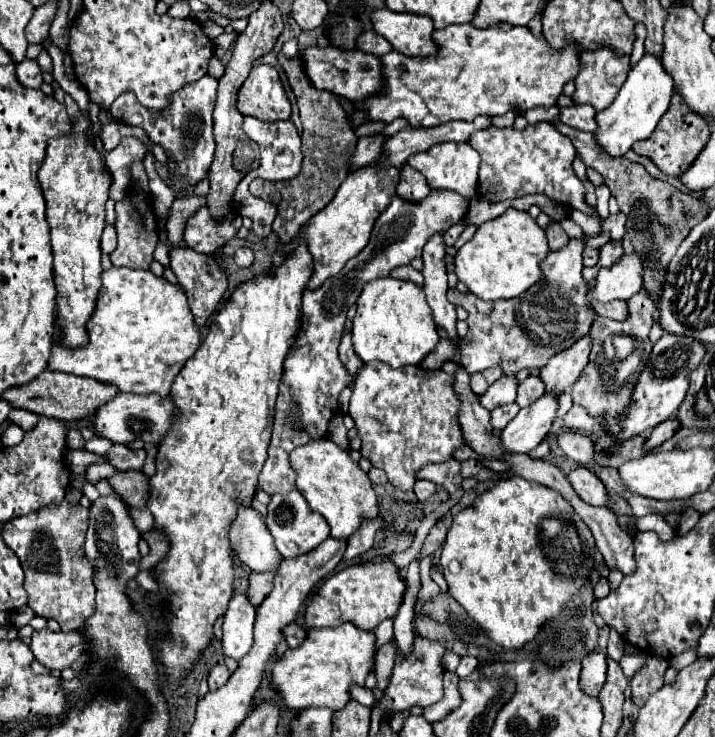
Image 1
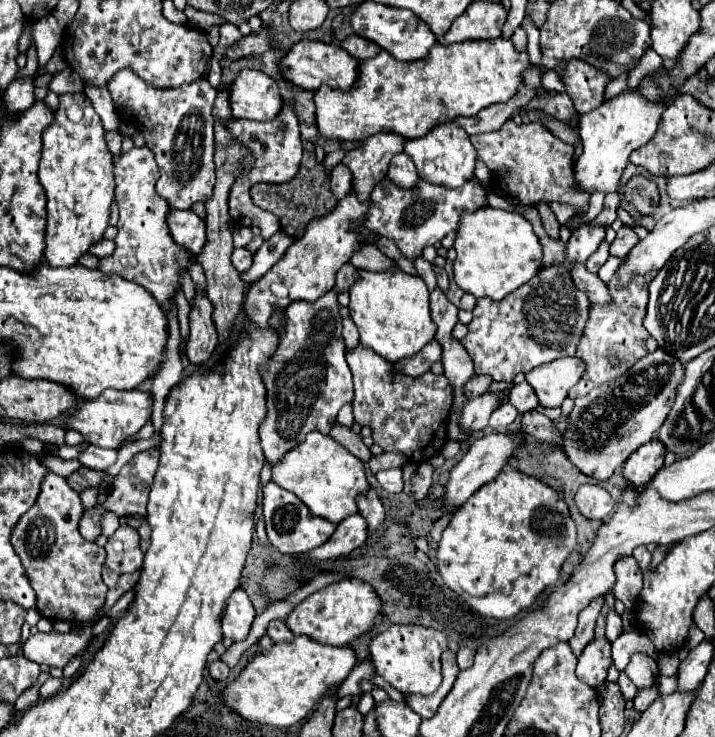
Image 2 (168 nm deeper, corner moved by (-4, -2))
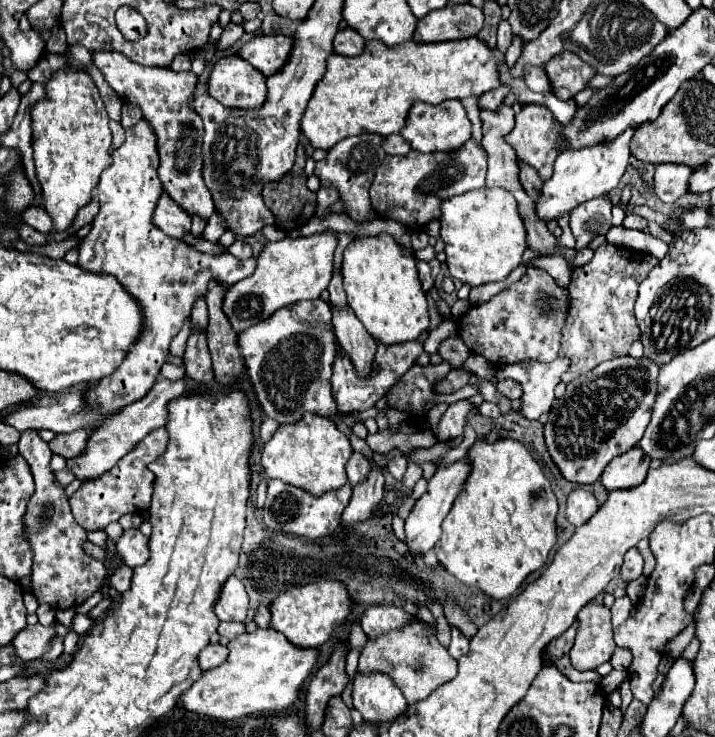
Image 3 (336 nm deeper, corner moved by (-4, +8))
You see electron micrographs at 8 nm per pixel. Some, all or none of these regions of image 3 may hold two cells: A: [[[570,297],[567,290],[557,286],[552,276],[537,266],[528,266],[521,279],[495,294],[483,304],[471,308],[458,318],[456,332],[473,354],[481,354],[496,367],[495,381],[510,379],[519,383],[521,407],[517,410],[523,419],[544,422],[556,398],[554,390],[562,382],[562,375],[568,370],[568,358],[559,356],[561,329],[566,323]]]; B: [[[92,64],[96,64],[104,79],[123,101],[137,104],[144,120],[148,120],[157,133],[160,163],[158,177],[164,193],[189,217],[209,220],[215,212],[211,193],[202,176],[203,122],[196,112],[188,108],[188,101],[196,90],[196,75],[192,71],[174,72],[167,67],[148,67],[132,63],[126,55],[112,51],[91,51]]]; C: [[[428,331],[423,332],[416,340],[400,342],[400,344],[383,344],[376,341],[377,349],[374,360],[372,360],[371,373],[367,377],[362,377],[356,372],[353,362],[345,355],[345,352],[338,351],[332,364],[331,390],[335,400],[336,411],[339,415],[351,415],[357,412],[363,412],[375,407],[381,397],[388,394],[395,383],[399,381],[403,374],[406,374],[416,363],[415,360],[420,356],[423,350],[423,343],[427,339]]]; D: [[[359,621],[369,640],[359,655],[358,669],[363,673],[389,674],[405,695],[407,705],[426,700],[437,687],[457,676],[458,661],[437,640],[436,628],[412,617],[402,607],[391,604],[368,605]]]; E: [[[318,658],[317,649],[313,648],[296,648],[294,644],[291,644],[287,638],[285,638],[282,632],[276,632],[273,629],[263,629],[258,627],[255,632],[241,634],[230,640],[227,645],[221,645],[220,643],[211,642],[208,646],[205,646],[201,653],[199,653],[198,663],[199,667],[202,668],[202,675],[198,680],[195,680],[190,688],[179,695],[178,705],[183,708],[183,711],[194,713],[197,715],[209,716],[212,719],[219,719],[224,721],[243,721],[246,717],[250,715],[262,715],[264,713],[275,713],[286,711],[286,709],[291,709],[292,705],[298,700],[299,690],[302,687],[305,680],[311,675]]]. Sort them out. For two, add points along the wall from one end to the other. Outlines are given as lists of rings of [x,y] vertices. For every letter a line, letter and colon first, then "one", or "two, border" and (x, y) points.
A: two, border (558, 356), (548, 362), (504, 363), (496, 367)
B: one
C: one
D: two, border (415, 618), (401, 627), (383, 632), (369, 639)
E: two, border (226, 645), (228, 650), (226, 658), (217, 666), (202, 671)

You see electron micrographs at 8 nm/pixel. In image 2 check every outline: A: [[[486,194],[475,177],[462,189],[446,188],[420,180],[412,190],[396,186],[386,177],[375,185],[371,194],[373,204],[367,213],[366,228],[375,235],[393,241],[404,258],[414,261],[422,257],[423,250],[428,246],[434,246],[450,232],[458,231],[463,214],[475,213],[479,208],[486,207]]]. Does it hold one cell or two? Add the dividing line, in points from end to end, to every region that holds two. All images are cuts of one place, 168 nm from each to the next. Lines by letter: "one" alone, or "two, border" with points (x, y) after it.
A: one

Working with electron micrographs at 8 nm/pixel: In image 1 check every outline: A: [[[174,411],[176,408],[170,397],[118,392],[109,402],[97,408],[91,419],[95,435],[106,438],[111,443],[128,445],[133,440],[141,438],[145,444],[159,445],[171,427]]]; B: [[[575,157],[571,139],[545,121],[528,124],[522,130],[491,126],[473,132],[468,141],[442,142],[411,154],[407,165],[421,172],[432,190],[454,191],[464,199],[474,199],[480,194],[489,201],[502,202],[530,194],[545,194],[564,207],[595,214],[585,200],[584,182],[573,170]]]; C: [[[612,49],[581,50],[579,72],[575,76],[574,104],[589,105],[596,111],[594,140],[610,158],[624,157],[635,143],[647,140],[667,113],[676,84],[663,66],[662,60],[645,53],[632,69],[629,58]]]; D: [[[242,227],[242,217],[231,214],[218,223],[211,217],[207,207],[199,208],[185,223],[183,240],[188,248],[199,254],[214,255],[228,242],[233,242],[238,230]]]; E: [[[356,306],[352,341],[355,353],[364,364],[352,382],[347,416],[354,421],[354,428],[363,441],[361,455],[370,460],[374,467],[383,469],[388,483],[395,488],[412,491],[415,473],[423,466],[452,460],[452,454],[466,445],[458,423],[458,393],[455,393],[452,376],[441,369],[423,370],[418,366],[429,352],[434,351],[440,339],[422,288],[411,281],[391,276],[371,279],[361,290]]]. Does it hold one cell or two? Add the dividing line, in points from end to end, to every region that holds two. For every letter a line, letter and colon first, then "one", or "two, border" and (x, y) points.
A: one
B: two, border (468, 140), (468, 143), (479, 154), (477, 172), (477, 190), (479, 193)
C: two, border (630, 69), (612, 101), (596, 113)
D: one
E: two, border (364, 363), (377, 359), (392, 366), (417, 365)

